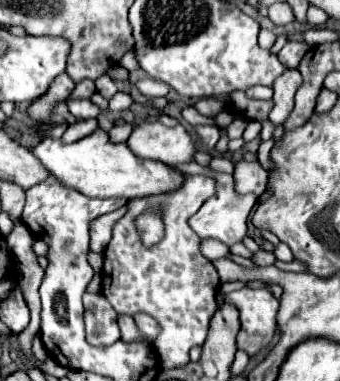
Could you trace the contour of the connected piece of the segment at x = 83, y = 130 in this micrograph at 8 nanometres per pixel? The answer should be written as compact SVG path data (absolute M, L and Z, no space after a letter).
M91 118L91 120L81 120L81 122L71 124L71 126L65 130L65 134L63 134L61 140L63 140L63 142L75 142L75 140L81 140L81 138L93 134L97 128L99 128L99 122L97 122L95 118Z

